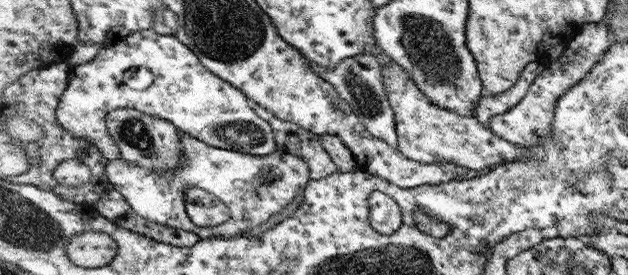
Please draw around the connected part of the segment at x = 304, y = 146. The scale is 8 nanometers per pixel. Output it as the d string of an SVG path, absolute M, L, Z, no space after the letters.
M254 104L253 106L257 111L257 115L262 117L262 120L269 121L272 125L273 133L276 137L277 150L294 153L296 156L301 156L306 160L310 172L312 172L312 179L318 180L324 178L325 176L334 174L337 170L340 172L358 171L356 157L349 148L346 148L341 137L334 136L334 134L314 134L304 127L298 126L296 123L276 118L271 112L268 112L268 109L262 108L258 104Z

